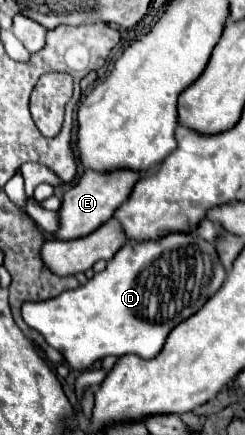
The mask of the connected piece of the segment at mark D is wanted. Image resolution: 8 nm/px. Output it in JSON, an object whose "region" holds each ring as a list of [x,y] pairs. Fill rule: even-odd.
{"region":[[[195,232],[189,234],[169,234],[157,242],[127,242],[113,260],[107,262],[107,268],[95,274],[87,284],[67,290],[57,298],[41,302],[23,302],[21,314],[23,320],[29,320],[29,326],[37,330],[47,344],[53,344],[73,370],[87,370],[97,360],[105,356],[125,356],[137,354],[145,360],[159,354],[165,344],[167,334],[199,312],[203,304],[223,286],[225,270],[217,258],[215,246]]]}

